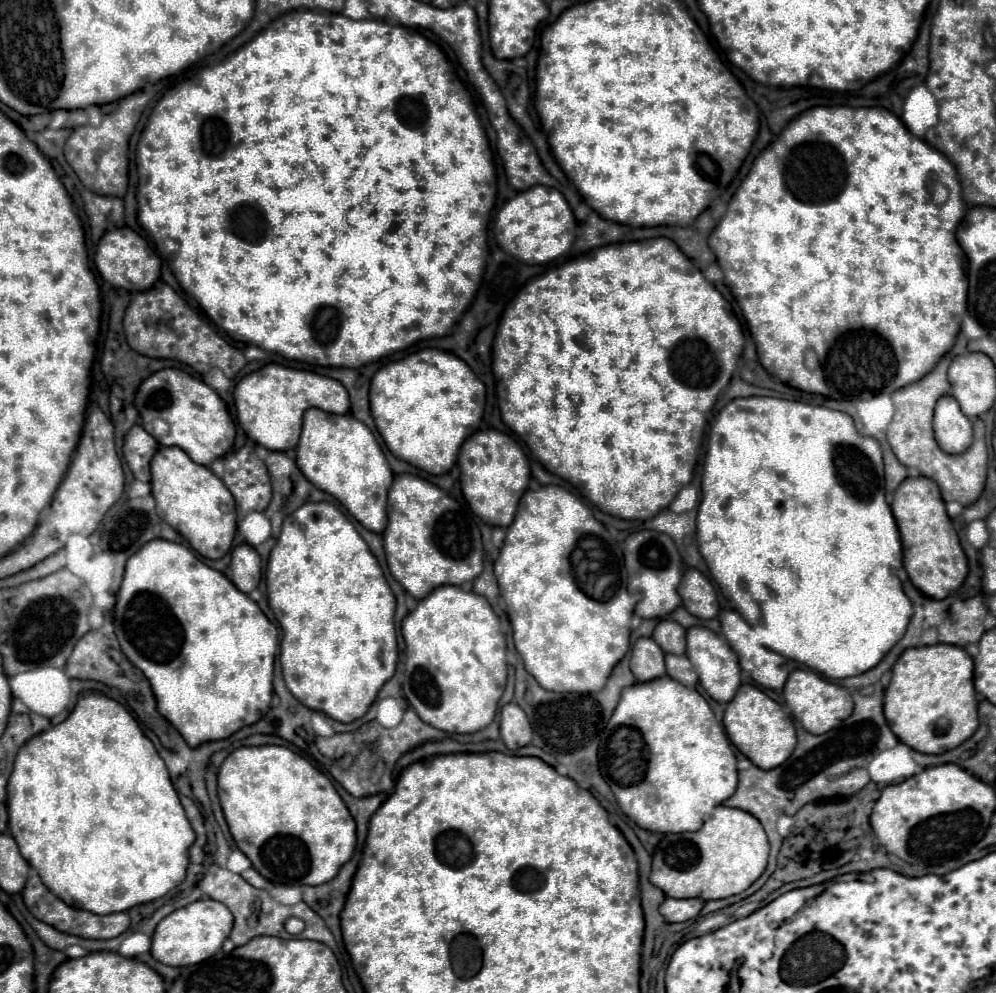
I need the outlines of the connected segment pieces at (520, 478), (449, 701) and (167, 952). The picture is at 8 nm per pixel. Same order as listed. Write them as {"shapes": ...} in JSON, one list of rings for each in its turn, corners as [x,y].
{"shapes":[[[[483,430],[471,434],[459,452],[461,492],[483,522],[499,528],[507,528],[513,522],[517,502],[529,484],[529,464],[521,446],[507,434],[497,430]]],[[[459,586],[435,588],[427,598],[423,598],[413,612],[409,612],[401,624],[401,634],[405,640],[405,680],[403,694],[417,716],[429,726],[443,730],[447,734],[471,734],[487,728],[495,714],[499,698],[505,690],[507,662],[505,662],[505,636],[499,626],[497,614],[491,610],[489,602],[475,594],[465,592]]],[[[201,898],[197,902],[191,902],[185,908],[171,912],[157,924],[153,934],[151,954],[155,960],[167,966],[199,964],[211,958],[217,950],[221,950],[223,940],[229,936],[231,928],[233,928],[233,914],[229,912],[229,908],[217,900]]]]}

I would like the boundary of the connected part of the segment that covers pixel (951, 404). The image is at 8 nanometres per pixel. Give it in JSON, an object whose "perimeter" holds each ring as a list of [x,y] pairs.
{"perimeter":[[[941,396],[935,406],[933,418],[935,440],[947,454],[961,454],[971,446],[973,430],[969,418],[961,412],[953,396]]]}

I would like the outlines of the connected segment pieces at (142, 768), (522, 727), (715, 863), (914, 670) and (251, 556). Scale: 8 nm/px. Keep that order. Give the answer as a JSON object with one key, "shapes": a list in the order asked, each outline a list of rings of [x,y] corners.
{"shapes":[[[[89,692],[89,694],[81,696],[75,710],[71,712],[71,716],[65,722],[33,736],[31,740],[27,740],[19,748],[19,754],[15,758],[15,766],[13,766],[9,784],[7,784],[7,794],[9,794],[7,808],[9,808],[9,832],[11,832],[11,836],[17,840],[17,846],[21,850],[21,854],[25,856],[25,860],[31,864],[31,868],[41,876],[41,882],[57,898],[65,900],[65,904],[73,904],[75,908],[81,908],[81,910],[87,910],[93,914],[125,912],[137,904],[145,904],[145,902],[151,902],[151,900],[165,896],[171,888],[175,888],[185,878],[185,870],[189,864],[187,848],[193,844],[195,832],[193,832],[189,820],[185,818],[183,806],[181,806],[177,792],[169,780],[169,772],[167,772],[163,760],[159,758],[155,746],[151,744],[149,738],[143,736],[139,724],[129,714],[129,710],[125,706],[117,704],[115,700],[105,698],[103,694]]],[[[515,702],[501,708],[501,740],[509,750],[519,750],[531,744],[531,724]]],[[[717,806],[707,816],[705,824],[697,832],[683,832],[683,834],[667,834],[653,854],[653,868],[651,868],[651,884],[661,888],[669,898],[701,898],[701,900],[717,900],[727,898],[733,894],[741,894],[747,890],[765,870],[769,856],[769,842],[763,826],[757,818],[753,818],[745,810]]],[[[953,644],[905,650],[893,666],[883,710],[893,734],[909,748],[923,754],[943,754],[957,748],[977,730],[971,656]]],[[[239,544],[231,552],[231,564],[227,568],[229,580],[245,594],[253,592],[261,580],[261,558],[249,544]]]]}

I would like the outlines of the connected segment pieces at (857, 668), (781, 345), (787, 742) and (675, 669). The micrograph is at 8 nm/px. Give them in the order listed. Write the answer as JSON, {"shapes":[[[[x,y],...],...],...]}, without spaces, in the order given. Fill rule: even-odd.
{"shapes":[[[[735,398],[731,400],[715,418],[709,432],[709,448],[703,466],[701,492],[703,500],[697,510],[697,542],[703,554],[713,582],[721,588],[733,608],[745,618],[753,630],[753,642],[801,662],[811,670],[823,674],[831,680],[841,680],[849,676],[863,674],[879,664],[879,660],[903,638],[913,606],[905,596],[897,570],[901,568],[901,540],[897,532],[895,518],[883,492],[883,458],[881,448],[875,438],[861,436],[853,424],[853,418],[845,412],[837,412],[825,406],[811,406],[803,402],[783,400],[783,398]]],[[[817,106],[791,120],[779,138],[755,158],[749,174],[731,198],[725,216],[709,236],[709,246],[717,254],[717,264],[725,272],[725,284],[731,288],[743,318],[749,324],[759,362],[771,376],[777,376],[797,390],[823,394],[833,400],[867,400],[881,394],[881,380],[883,394],[891,394],[897,388],[921,380],[951,350],[967,304],[965,252],[955,238],[963,214],[965,204],[961,200],[961,186],[953,164],[941,156],[941,152],[913,136],[895,114],[883,108]],[[933,182],[943,182],[949,188],[949,200],[941,206],[929,200],[929,186]]],[[[743,684],[737,690],[737,696],[727,704],[725,716],[723,716],[723,726],[729,736],[729,740],[759,768],[771,770],[781,766],[793,752],[795,748],[795,726],[789,714],[773,702],[767,694],[763,694],[757,686],[753,684]]],[[[665,654],[665,666],[667,666],[667,674],[681,682],[683,686],[695,686],[697,684],[697,674],[691,666],[691,662],[687,660],[687,656],[675,656],[675,654]]]]}

